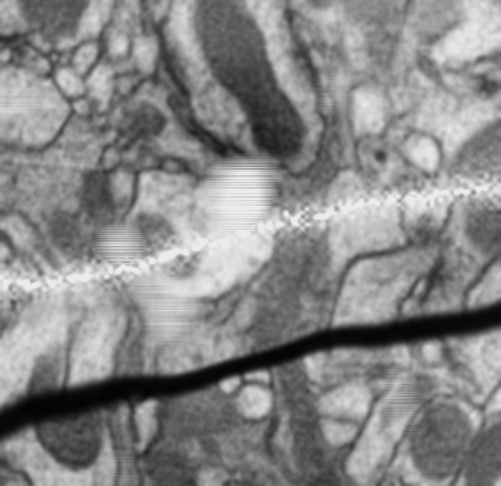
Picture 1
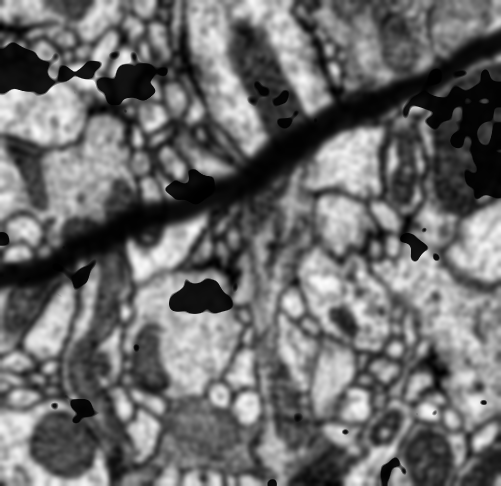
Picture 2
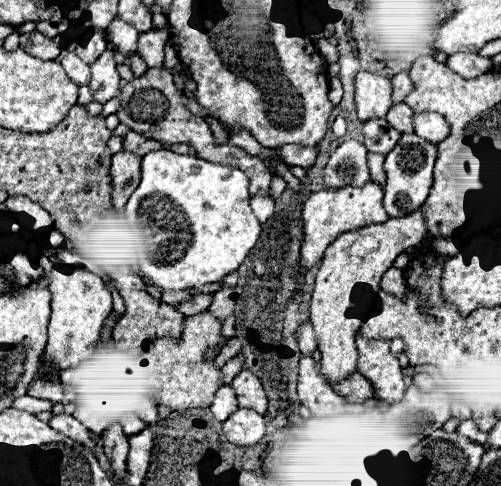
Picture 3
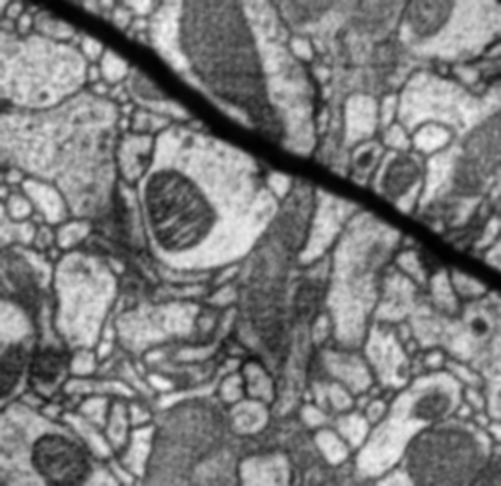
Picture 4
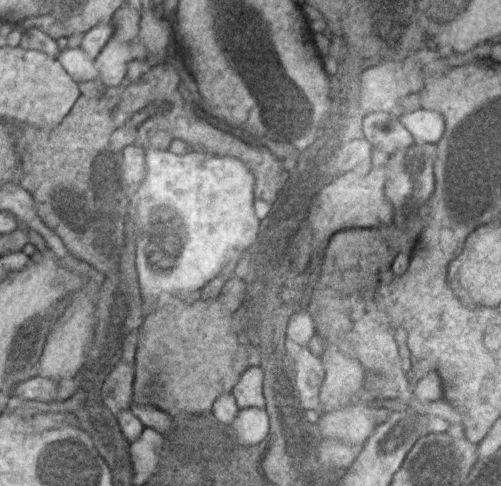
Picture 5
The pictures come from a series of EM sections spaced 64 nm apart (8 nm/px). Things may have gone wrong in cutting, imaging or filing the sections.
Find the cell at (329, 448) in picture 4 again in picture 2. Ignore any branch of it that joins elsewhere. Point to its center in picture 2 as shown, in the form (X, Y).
(343, 438)

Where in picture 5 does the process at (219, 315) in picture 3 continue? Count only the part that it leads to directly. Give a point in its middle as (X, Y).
(233, 293)

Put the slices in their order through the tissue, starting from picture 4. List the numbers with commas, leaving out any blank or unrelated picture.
4, 3, 1, 5, 2

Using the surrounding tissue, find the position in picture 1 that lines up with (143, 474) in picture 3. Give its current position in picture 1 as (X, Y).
(146, 440)

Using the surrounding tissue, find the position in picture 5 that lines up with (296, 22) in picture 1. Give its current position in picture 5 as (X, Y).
(306, 12)

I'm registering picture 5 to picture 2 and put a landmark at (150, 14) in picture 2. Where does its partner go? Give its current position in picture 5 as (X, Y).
(145, 2)

